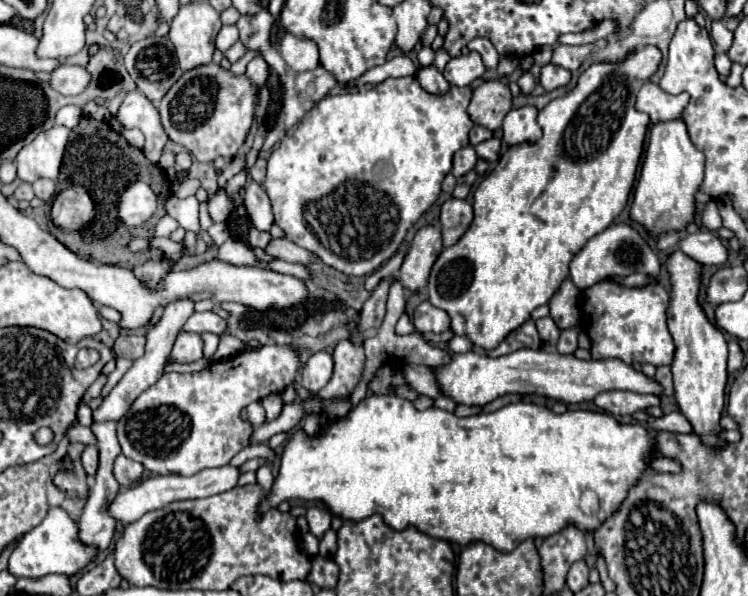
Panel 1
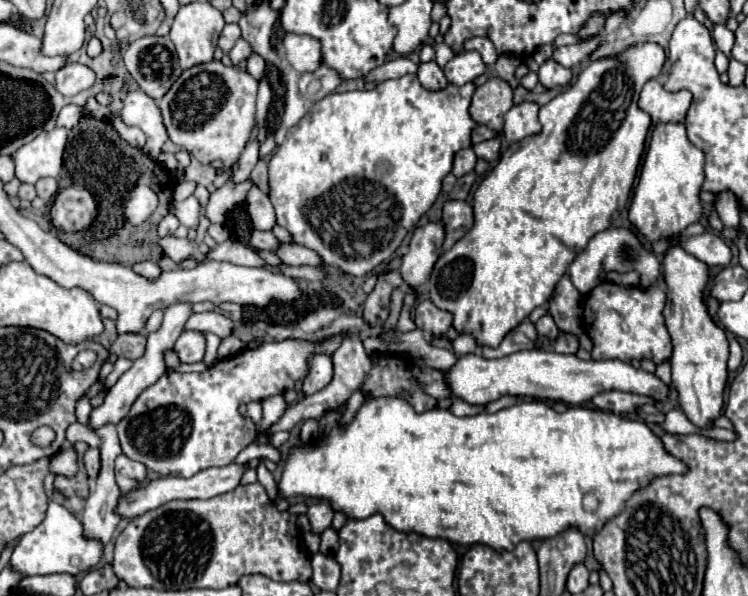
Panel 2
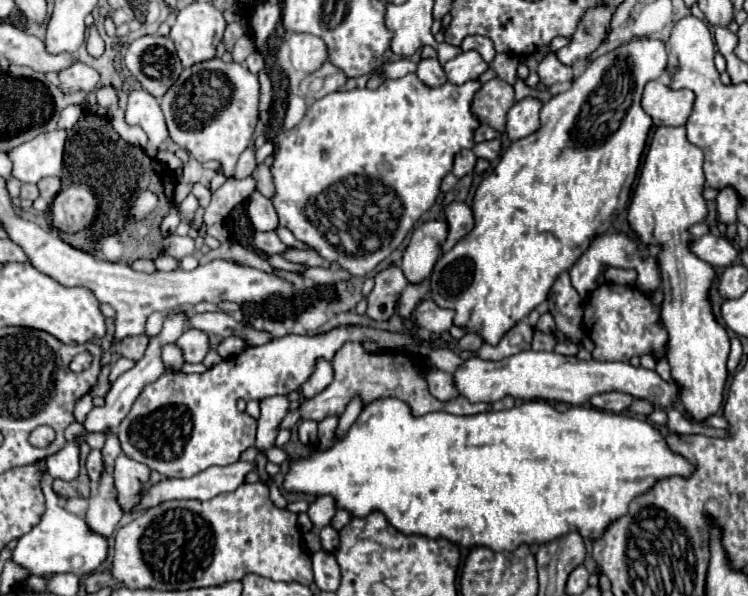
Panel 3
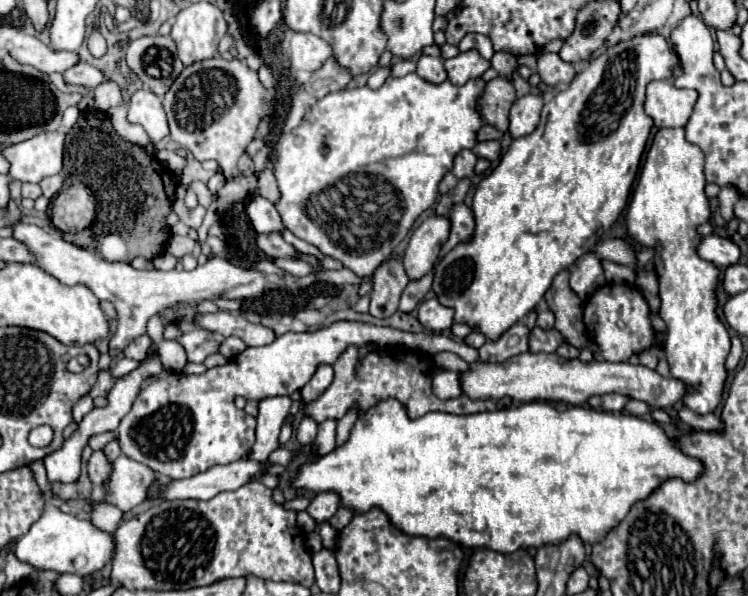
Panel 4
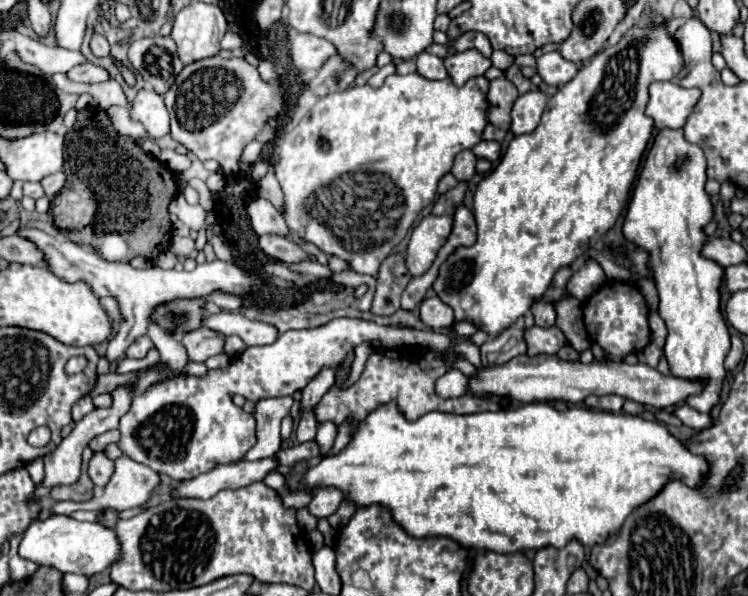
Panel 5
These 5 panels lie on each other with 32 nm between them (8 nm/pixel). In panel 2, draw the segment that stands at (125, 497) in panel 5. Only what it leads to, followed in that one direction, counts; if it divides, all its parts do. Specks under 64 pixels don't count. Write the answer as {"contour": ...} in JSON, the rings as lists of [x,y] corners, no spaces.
{"contour":[[[120,454],[116,458],[116,482],[120,486],[122,492],[130,492],[132,488],[138,488],[144,480],[146,480],[146,468],[144,464],[136,462],[136,460],[130,460],[128,456]]]}

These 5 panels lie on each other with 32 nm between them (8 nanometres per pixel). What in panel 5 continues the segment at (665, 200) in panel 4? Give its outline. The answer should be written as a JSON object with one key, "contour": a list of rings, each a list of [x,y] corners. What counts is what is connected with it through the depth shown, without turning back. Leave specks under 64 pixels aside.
{"contour":[[[660,130],[654,138],[654,144],[646,156],[642,172],[638,176],[636,188],[632,192],[632,200],[624,218],[624,236],[626,240],[634,242],[636,246],[650,252],[650,270],[658,286],[660,294],[660,308],[658,314],[666,322],[668,336],[664,346],[664,356],[670,364],[672,376],[686,378],[686,380],[702,380],[704,388],[698,396],[688,396],[686,404],[698,412],[710,412],[718,400],[722,382],[726,378],[724,358],[730,350],[730,334],[728,326],[720,314],[720,284],[724,276],[724,268],[716,262],[700,256],[700,248],[708,236],[704,234],[704,226],[712,220],[714,208],[710,196],[704,190],[706,184],[706,158],[700,146],[690,144],[684,138],[684,130]]]}

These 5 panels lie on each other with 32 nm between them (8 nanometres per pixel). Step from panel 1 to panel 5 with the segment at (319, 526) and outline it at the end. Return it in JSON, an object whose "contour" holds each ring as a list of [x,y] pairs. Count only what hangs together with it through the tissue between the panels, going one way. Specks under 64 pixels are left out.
{"contour":[[[322,488],[314,494],[312,502],[308,504],[308,510],[316,518],[328,518],[332,516],[342,502],[342,492],[336,488]]]}

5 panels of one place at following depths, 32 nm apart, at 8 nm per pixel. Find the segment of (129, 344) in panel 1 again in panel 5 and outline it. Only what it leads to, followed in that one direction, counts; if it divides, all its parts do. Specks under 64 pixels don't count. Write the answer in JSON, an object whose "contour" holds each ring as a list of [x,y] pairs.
{"contour":[[[140,336],[140,340],[134,340],[128,350],[126,350],[126,356],[128,358],[144,358],[148,354],[148,350],[152,348],[152,340],[148,336]]]}

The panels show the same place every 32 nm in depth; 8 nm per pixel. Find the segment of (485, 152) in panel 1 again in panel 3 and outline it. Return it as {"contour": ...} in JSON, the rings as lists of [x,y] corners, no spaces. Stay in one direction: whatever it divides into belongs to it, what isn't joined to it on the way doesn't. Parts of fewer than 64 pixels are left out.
{"contour":[[[488,140],[488,142],[480,142],[474,148],[474,154],[478,158],[484,158],[488,162],[494,162],[500,158],[500,140]]]}

